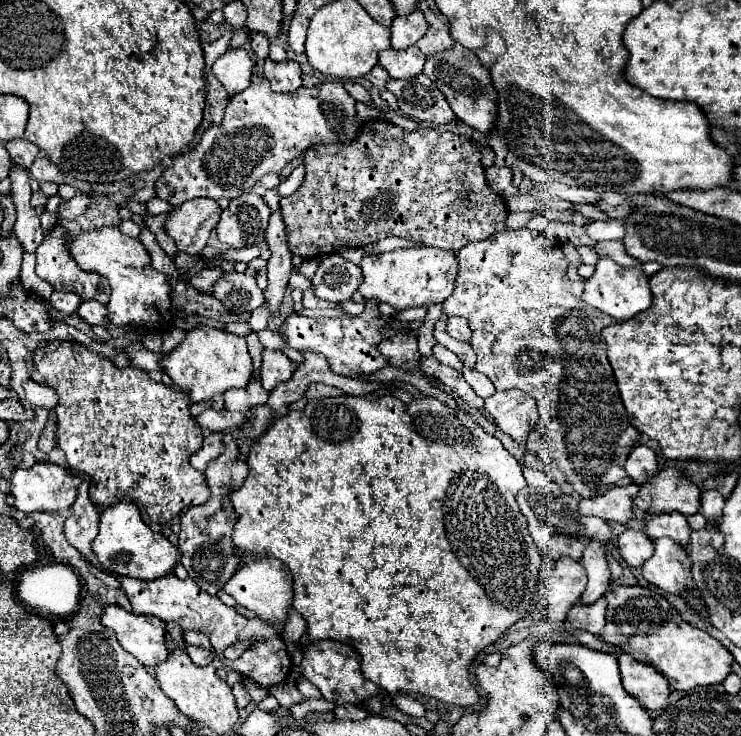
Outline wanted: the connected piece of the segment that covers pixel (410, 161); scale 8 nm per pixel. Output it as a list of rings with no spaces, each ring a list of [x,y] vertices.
[[[370,120],[362,124],[356,144],[310,148],[304,154],[304,168],[306,178],[300,190],[280,200],[290,252],[304,260],[322,258],[340,248],[360,248],[388,236],[458,252],[466,244],[486,240],[506,228],[504,198],[486,184],[480,150],[472,140],[452,132],[438,132],[426,126],[420,126],[416,132],[406,132],[390,122]]]

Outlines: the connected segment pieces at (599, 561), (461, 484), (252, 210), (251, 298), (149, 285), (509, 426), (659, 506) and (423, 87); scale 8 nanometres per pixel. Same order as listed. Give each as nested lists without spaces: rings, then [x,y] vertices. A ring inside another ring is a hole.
[[[592,538],[590,544],[586,546],[582,554],[582,564],[588,572],[588,586],[580,598],[586,604],[592,604],[604,596],[606,588],[610,586],[610,578],[612,578],[608,560],[606,560],[606,548],[598,538]]]
[[[336,396],[336,398],[324,398],[324,400],[310,400],[302,410],[292,410],[286,416],[274,420],[274,424],[270,424],[270,428],[250,446],[250,454],[248,454],[248,468],[250,474],[248,478],[238,486],[238,488],[230,488],[230,500],[234,504],[234,512],[238,516],[238,522],[234,526],[232,532],[232,542],[240,548],[244,548],[246,552],[252,554],[264,554],[264,556],[274,556],[280,562],[284,562],[294,578],[294,608],[304,616],[306,624],[308,624],[308,636],[310,640],[336,640],[336,642],[344,642],[350,644],[360,658],[364,658],[362,662],[362,674],[366,680],[372,680],[374,684],[378,684],[382,690],[394,694],[394,692],[416,692],[422,696],[430,696],[436,700],[442,700],[446,704],[456,704],[456,706],[472,706],[478,704],[478,692],[476,688],[470,684],[468,680],[468,666],[472,664],[472,660],[476,658],[476,654],[480,650],[484,650],[488,644],[494,644],[514,622],[518,622],[522,616],[526,616],[526,612],[530,610],[530,604],[534,600],[534,592],[536,592],[536,582],[538,582],[538,574],[540,574],[540,552],[536,548],[536,544],[532,542],[532,536],[528,532],[528,522],[524,518],[524,514],[520,512],[518,504],[516,504],[516,494],[526,486],[526,480],[522,476],[522,468],[518,464],[518,460],[502,446],[502,442],[498,438],[494,438],[492,434],[488,434],[484,428],[476,426],[472,422],[472,418],[468,418],[462,412],[450,412],[450,408],[442,402],[438,402],[436,398],[422,398],[422,400],[412,400],[410,404],[404,404],[402,400],[398,400],[396,396],[382,396],[378,400],[368,400],[364,396]],[[456,478],[456,490],[448,490],[452,480]]]
[[[242,194],[232,198],[220,214],[216,234],[230,248],[256,246],[264,240],[270,208],[258,194]]]
[[[224,272],[212,286],[212,296],[218,298],[230,312],[252,312],[264,302],[264,292],[258,288],[256,278],[238,272]]]
[[[104,226],[98,230],[82,232],[78,236],[64,236],[70,256],[84,272],[94,272],[110,282],[112,294],[108,308],[108,320],[114,326],[146,328],[148,332],[166,332],[174,320],[170,306],[168,278],[150,266],[150,254],[138,238],[124,236],[118,226]]]
[[[504,390],[486,398],[484,408],[496,418],[498,428],[520,446],[526,446],[528,434],[538,422],[538,408],[532,396],[520,390]]]
[[[662,468],[640,488],[634,504],[644,512],[680,512],[692,516],[700,510],[700,488],[676,468]]]
[[[418,74],[408,80],[390,80],[386,88],[396,94],[398,108],[406,118],[432,126],[442,126],[456,118],[444,94],[426,74]]]

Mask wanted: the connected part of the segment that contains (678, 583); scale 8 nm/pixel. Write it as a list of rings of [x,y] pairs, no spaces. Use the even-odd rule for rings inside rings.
[[[660,538],[654,542],[654,556],[642,566],[642,576],[650,584],[662,588],[666,594],[684,598],[688,592],[692,592],[696,598],[700,598],[704,610],[708,610],[692,580],[690,568],[692,564],[688,552],[682,550],[682,546],[676,540]]]

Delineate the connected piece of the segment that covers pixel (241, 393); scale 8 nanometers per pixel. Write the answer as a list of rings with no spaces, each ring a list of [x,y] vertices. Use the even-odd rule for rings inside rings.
[[[250,378],[246,388],[232,388],[224,394],[224,410],[242,412],[246,422],[252,420],[252,408],[258,404],[264,404],[268,400],[268,392],[262,388],[258,378]]]

